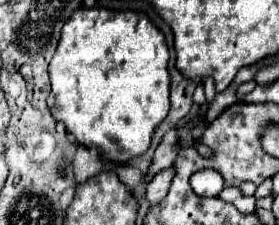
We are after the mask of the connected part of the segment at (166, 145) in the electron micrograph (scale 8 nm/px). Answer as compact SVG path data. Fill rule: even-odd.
M169 130L165 136L163 136L163 142L157 146L155 150L155 156L153 156L153 162L149 166L149 172L143 176L143 182L151 182L155 174L159 174L161 170L169 168L175 158L177 158L177 152L179 152L179 144L177 144L177 130Z

